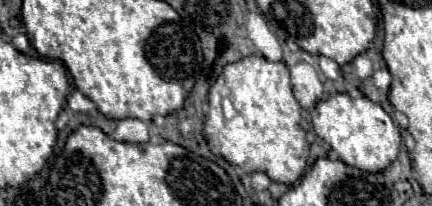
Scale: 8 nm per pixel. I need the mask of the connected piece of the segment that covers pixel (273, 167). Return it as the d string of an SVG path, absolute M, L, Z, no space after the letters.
M248 55L242 61L228 63L216 85L228 89L228 99L232 99L236 117L224 117L222 95L218 89L212 89L210 111L204 121L204 137L212 153L238 165L246 173L264 171L272 181L286 185L296 183L308 163L308 143L300 125L302 109L292 93L288 67L282 61L272 63L260 55Z

